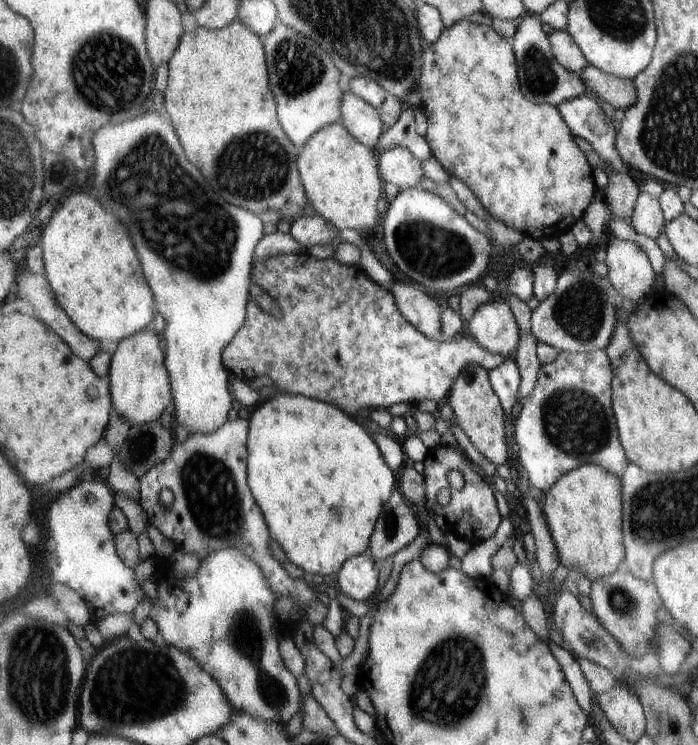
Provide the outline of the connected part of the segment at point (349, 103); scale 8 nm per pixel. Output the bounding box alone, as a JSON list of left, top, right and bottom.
[343,91,387,148]

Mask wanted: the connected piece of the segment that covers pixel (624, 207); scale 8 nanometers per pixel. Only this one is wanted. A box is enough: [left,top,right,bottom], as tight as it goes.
[604,173,639,219]

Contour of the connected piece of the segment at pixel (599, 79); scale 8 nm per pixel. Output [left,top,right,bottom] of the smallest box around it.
[579,64,637,111]

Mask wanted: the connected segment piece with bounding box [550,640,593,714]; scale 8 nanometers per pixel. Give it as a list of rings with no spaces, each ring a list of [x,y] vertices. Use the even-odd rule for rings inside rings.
[[[552,640],[550,648],[558,657],[564,676],[566,677],[580,708],[582,708],[584,712],[588,712],[588,714],[593,714],[593,696],[591,695],[591,688],[586,677],[582,674],[576,656],[574,656],[567,647],[560,647]]]

